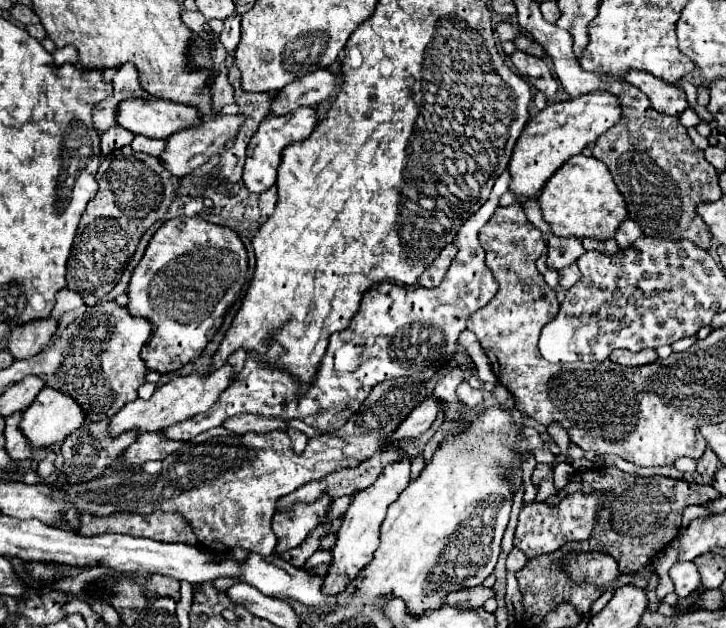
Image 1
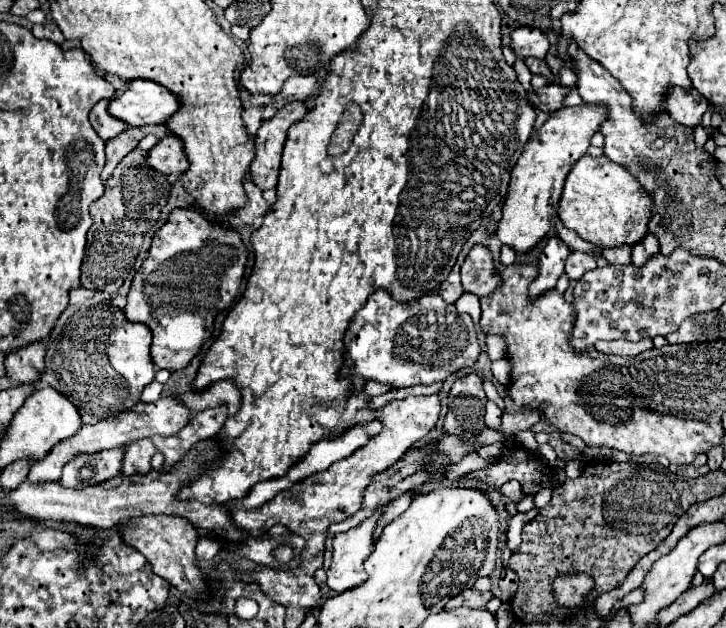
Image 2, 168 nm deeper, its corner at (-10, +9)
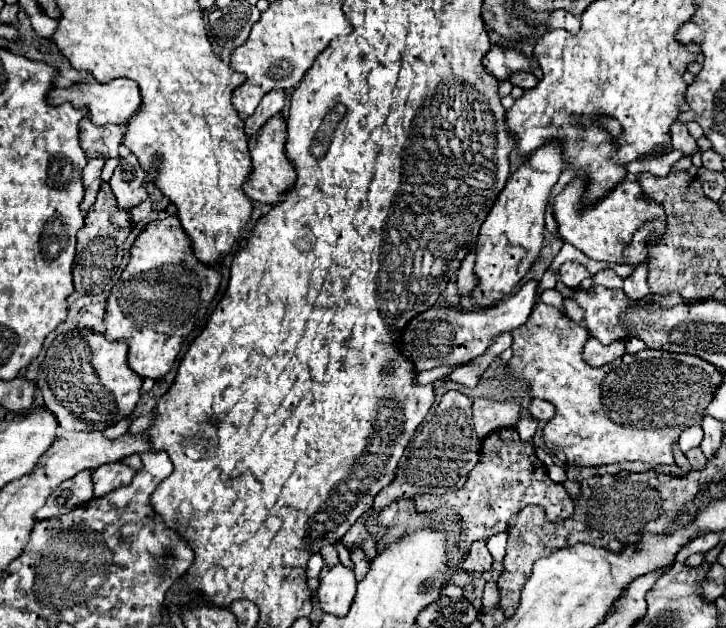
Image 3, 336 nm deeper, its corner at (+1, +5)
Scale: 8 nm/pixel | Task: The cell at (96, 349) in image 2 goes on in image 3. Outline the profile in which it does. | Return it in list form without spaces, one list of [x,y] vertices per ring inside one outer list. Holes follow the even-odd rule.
[[[76,326],[68,330],[66,334],[60,334],[54,338],[54,342],[46,348],[46,354],[40,362],[38,370],[38,388],[42,392],[42,400],[48,410],[52,410],[64,430],[76,430],[76,432],[92,432],[92,430],[106,430],[108,426],[120,422],[122,418],[130,416],[142,388],[142,378],[136,376],[136,372],[128,366],[128,344],[124,342],[110,342],[104,334],[92,332],[86,326]],[[66,388],[66,398],[58,400],[58,396]]]

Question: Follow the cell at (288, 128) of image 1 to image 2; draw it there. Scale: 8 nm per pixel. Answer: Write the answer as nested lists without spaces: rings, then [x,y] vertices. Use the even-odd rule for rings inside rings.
[[[291,102],[281,108],[271,120],[265,120],[255,136],[255,160],[251,164],[249,176],[251,182],[261,188],[269,190],[277,186],[279,166],[281,166],[281,152],[287,140],[287,130],[295,122],[303,120],[307,108],[303,102]]]

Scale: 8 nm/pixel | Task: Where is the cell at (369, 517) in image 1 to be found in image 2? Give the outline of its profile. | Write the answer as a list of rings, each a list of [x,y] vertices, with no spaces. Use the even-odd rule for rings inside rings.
[[[383,506],[377,508],[373,518],[365,520],[361,526],[337,534],[333,538],[333,562],[327,570],[327,586],[335,592],[345,592],[351,588],[357,588],[367,580],[367,572],[363,568],[363,562],[371,554],[371,536],[377,526],[377,520],[383,512]]]

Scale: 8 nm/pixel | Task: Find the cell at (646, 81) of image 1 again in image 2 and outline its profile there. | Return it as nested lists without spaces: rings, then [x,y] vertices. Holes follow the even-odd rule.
[[[671,88],[671,94],[665,96],[665,108],[669,116],[689,128],[699,126],[703,114],[709,108],[709,102],[699,96],[699,92],[685,92],[683,88]]]

